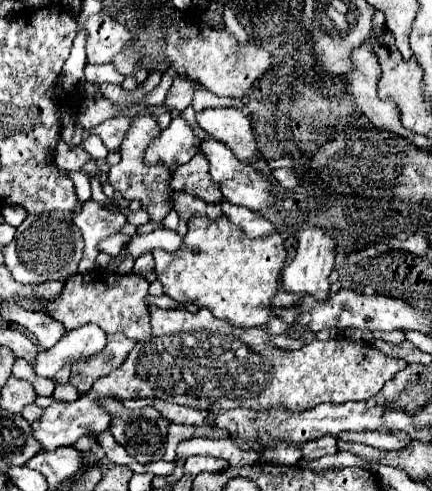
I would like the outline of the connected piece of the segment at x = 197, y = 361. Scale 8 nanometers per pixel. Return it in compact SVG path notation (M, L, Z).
M152 305L152 337L148 341L138 341L130 351L128 359L120 369L102 377L94 383L90 393L84 393L80 399L72 403L52 403L44 409L40 421L32 423L34 437L42 443L46 451L52 451L62 445L74 445L80 437L88 433L108 431L112 423L112 415L100 405L100 399L142 399L156 397L162 401L172 401L178 405L186 405L192 409L236 409L246 407L252 411L268 411L272 407L284 407L288 411L300 413L304 409L312 409L320 403L344 403L344 401L368 401L374 397L386 381L394 379L400 369L408 363L404 359L396 359L378 351L372 343L366 341L350 341L346 337L336 337L330 341L312 341L310 345L302 345L296 351L286 351L268 343L268 327L236 327L228 325L228 321L220 321L210 313L210 309L200 307L196 313L186 309L158 309Z

